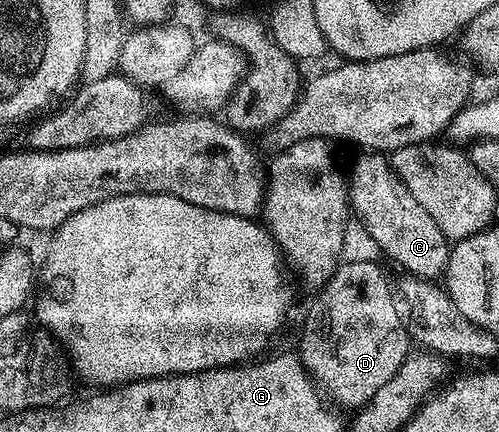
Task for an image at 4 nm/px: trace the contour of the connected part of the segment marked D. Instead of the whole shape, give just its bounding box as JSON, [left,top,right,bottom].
[296,260,412,410]

